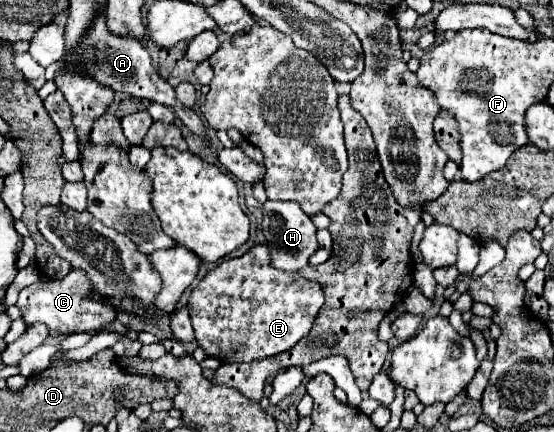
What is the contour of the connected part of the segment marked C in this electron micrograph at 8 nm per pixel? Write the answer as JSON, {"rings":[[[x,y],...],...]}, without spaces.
{"rings":[[[74,270],[64,276],[64,280],[50,280],[50,282],[36,282],[20,292],[16,306],[22,312],[22,320],[38,320],[50,328],[50,334],[78,334],[96,330],[116,318],[112,308],[102,308],[102,304],[94,304],[86,300],[86,292],[90,292],[92,284],[82,270]]]}

